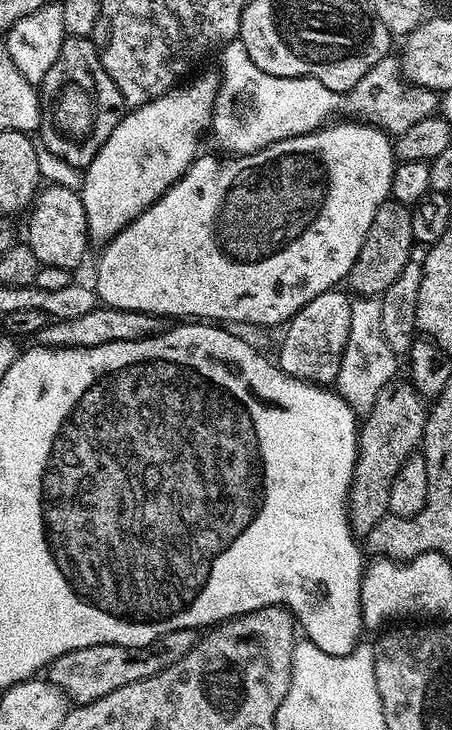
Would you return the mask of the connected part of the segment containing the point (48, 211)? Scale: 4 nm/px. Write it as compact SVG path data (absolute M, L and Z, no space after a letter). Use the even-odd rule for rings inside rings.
M57 184L41 187L27 216L26 243L30 250L34 250L34 258L38 258L40 265L76 270L88 252L88 244L90 245L88 219L79 191Z

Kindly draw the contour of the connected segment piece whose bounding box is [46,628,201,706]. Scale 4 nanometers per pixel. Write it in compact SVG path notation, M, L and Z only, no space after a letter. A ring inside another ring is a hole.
M179 628L170 630L170 634L162 634L146 646L86 646L59 656L53 664L48 665L46 676L55 688L63 690L73 705L89 704L110 694L110 690L130 686L130 682L142 682L142 678L150 678L174 666L174 662L182 662L182 658L194 650L200 638L201 633L195 628Z

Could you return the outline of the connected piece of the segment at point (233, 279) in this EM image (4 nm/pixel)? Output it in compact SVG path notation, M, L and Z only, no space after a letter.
M337 122L329 123L323 128L316 129L315 132L307 132L301 136L294 138L286 138L274 142L270 146L266 146L257 152L249 152L247 154L236 154L231 158L232 160L219 160L216 156L201 155L192 165L186 170L186 174L182 174L182 178L178 182L174 182L174 186L170 186L170 190L166 190L166 194L162 194L160 199L155 200L153 204L148 207L138 218L134 218L129 222L121 232L117 234L113 240L108 241L103 245L100 256L100 261L96 264L96 281L94 287L101 305L110 308L121 308L122 310L138 310L139 312L149 312L152 316L167 318L167 316L180 316L176 318L191 318L196 322L227 322L232 324L277 324L283 326L291 320L294 314L298 314L298 310L302 310L302 306L306 306L306 302L310 302L310 298L318 298L318 294L335 289L336 284L347 277L348 271L354 266L354 262L358 258L358 250L362 250L362 242L366 242L366 230L370 230L370 222L374 222L374 214L378 214L378 206L382 206L384 201L389 199L392 190L392 175L398 163L396 153L394 151L393 141L390 139L389 133L384 132L381 128L376 128L372 124L363 122L348 122L352 124L336 124Z

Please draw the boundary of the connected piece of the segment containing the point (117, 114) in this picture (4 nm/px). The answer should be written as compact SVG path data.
M68 36L54 66L46 70L43 82L38 85L38 91L40 93L39 139L48 147L50 154L58 154L62 162L70 162L70 166L81 170L87 168L90 162L94 162L98 150L102 150L106 138L114 134L114 126L118 126L126 108L122 94L118 94L118 86L114 86L110 74L106 74L102 66L99 47L87 36Z

